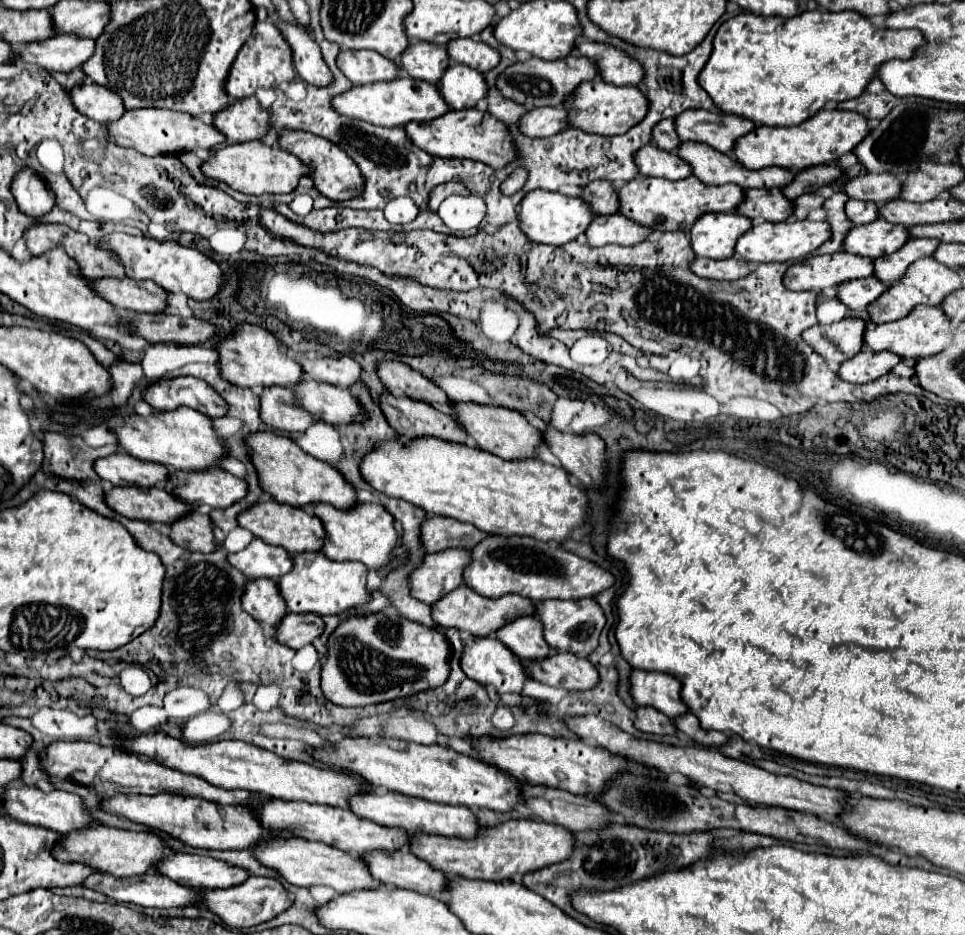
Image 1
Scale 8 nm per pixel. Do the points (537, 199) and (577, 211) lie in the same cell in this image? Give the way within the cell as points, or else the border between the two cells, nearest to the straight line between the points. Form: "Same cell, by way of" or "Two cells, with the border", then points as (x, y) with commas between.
Same cell, by way of (557, 207)

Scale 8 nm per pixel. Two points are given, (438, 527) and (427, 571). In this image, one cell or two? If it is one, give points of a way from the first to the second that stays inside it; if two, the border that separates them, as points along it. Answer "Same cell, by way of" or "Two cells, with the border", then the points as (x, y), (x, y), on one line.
Two cells, with the border (425, 553), (432, 553), (435, 551), (441, 552), (442, 550), (447, 550), (448, 548), (465, 548), (469, 551)

